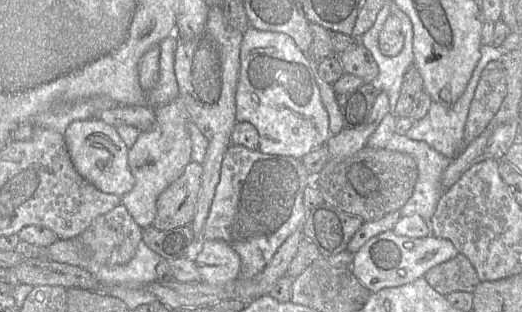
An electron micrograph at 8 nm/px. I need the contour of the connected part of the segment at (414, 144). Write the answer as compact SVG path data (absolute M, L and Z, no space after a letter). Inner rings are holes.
M397 133L393 135L385 148L387 150L410 154L416 160L418 166L418 178L415 188L410 199L399 211L402 217L410 215L421 216L432 230L432 217L437 209L441 196L443 195L444 191L447 190L442 186L442 175L452 162L453 158L448 158L437 152L424 141L411 140L406 135L399 135Z

